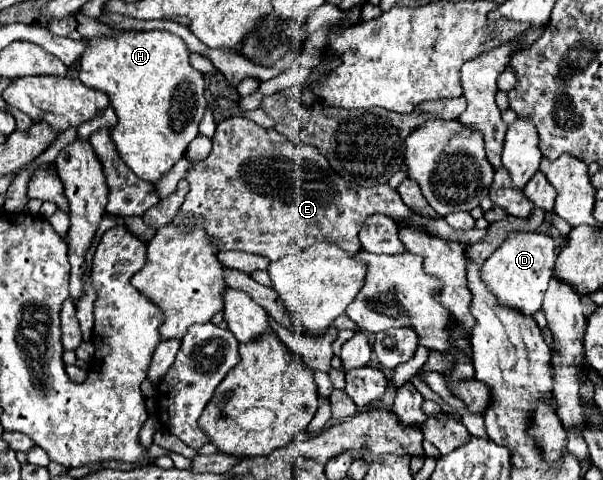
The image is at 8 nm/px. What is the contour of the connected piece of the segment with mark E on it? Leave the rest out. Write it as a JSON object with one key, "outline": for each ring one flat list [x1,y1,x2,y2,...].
{"outline":[[229,117,217,125,209,157,195,163,187,173,187,181,191,191,173,219,173,225,185,223,193,229,203,229,217,251,249,251,269,261,277,261,319,241,335,243,355,255,361,251,357,237,361,225,375,213,387,215,397,223,409,223,419,231,459,245,475,245,487,237,483,229,457,233,449,229,443,217,429,221,417,215,389,185,361,187,361,193,357,193,333,173,329,161,325,161,317,147,293,145,283,133,263,129,247,117]]}

